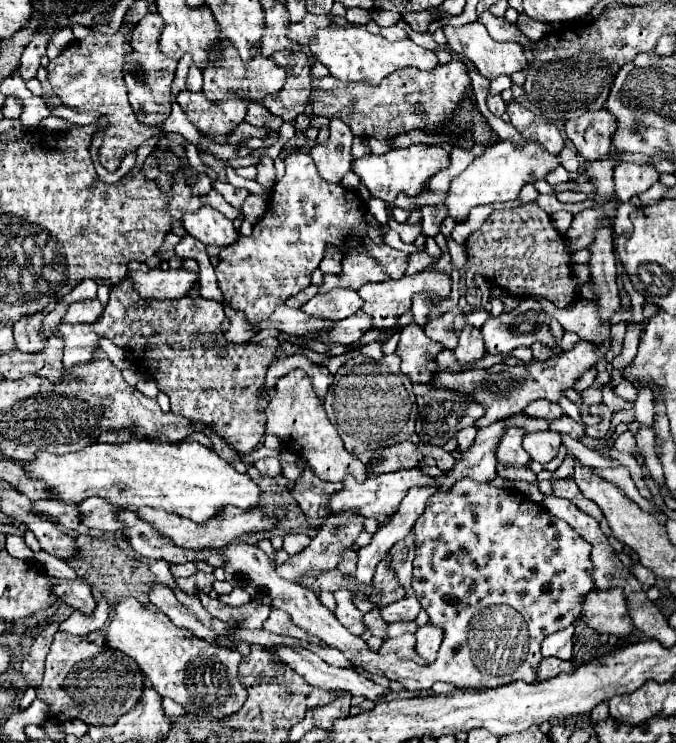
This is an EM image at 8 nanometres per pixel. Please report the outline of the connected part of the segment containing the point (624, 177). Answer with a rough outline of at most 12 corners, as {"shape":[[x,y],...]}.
{"shape":[[618,163],[616,195],[630,201],[658,181],[654,165]]}

